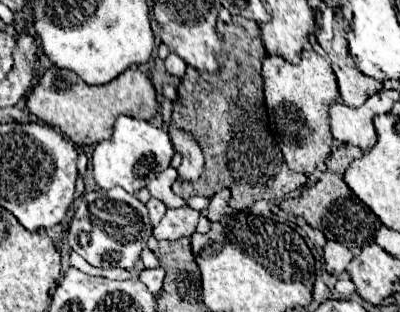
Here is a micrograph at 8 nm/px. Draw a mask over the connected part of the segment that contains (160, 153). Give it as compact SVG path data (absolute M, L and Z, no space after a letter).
M119 116L115 122L113 136L105 142L99 142L93 150L93 156L91 156L93 178L105 190L121 186L127 192L137 194L143 186L147 186L151 178L155 178L159 172L163 172L171 164L173 154L175 150L165 128L157 128L147 120Z

